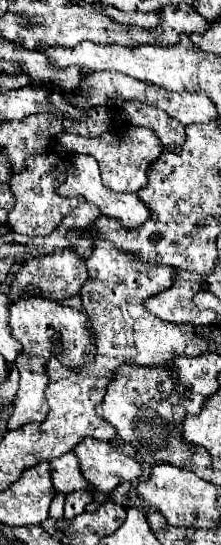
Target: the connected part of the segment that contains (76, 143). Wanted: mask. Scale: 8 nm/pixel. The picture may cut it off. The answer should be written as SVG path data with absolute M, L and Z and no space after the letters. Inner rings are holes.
M118 126L118 132L108 130L102 136L88 138L88 136L78 136L78 134L56 134L54 138L56 148L60 146L64 152L70 154L90 154L98 160L100 170L102 170L102 182L106 188L114 192L138 192L146 188L148 184L148 168L158 160L162 154L164 146L158 140L158 136L152 134L148 128L138 128L138 126Z

